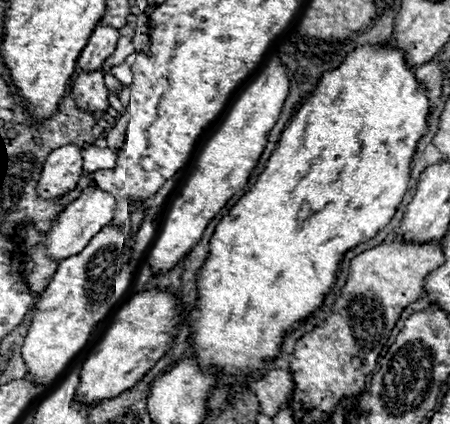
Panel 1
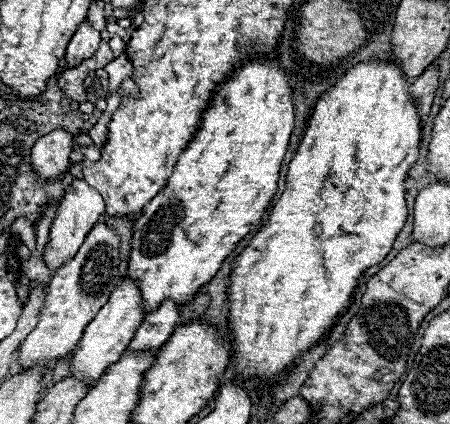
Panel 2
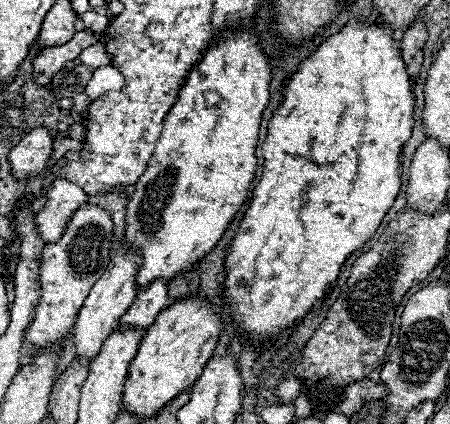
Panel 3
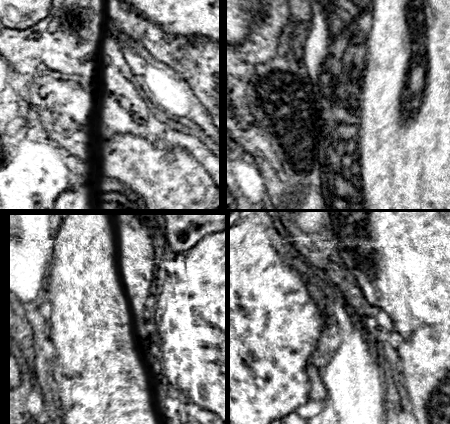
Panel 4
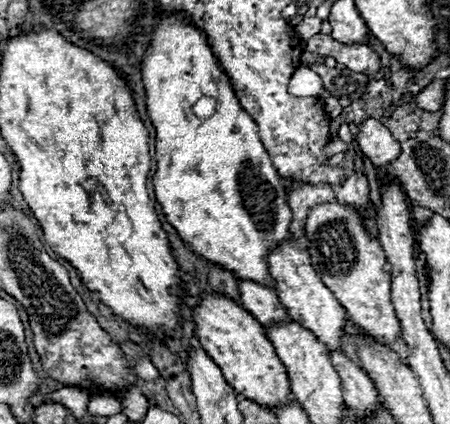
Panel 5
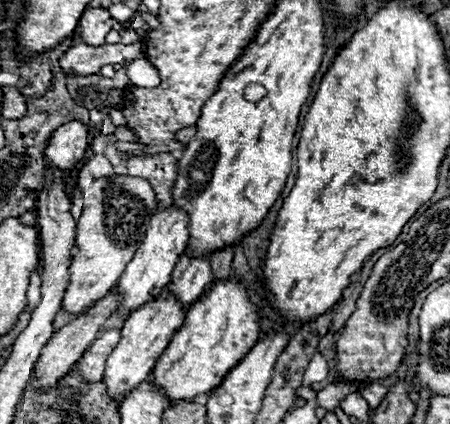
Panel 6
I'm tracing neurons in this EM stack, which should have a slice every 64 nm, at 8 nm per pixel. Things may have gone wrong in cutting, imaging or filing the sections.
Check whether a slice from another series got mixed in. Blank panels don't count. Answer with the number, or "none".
4

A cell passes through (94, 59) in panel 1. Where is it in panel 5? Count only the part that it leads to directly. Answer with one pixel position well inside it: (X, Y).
(347, 26)

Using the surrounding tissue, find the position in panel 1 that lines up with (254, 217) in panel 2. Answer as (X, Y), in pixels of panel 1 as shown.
(240, 182)

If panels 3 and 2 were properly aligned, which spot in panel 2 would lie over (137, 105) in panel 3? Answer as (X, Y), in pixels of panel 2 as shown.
(158, 125)

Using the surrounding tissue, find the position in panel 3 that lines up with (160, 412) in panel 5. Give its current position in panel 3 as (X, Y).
(279, 401)

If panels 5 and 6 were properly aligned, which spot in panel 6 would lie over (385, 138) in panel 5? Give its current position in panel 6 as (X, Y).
(55, 145)

